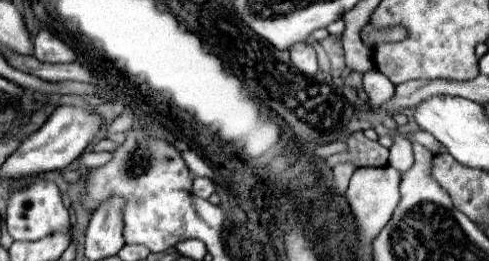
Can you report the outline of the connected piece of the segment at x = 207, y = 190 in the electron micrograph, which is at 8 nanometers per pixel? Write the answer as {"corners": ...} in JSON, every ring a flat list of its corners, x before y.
{"corners":[[194,178,194,186,192,186,192,194,200,196,200,198,210,198,216,192,216,186,212,180,208,178]]}

